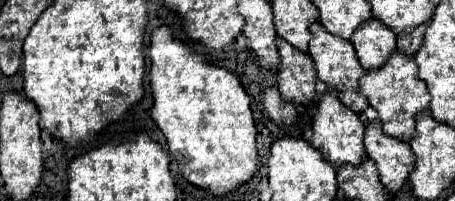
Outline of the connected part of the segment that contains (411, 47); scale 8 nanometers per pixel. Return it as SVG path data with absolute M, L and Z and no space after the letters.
M422 24L420 28L412 30L412 34L404 34L404 36L398 36L398 50L404 52L406 56L414 58L418 48L422 46L422 38L424 38L424 30L426 30L428 24Z

